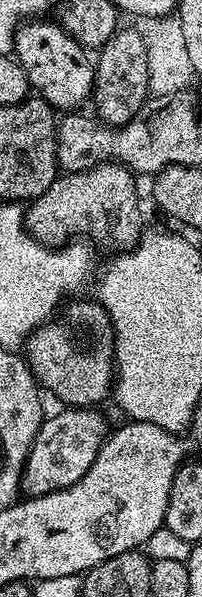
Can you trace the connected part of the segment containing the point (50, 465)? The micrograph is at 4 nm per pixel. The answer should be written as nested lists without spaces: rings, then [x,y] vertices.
[[[64,407],[63,412],[55,412],[46,417],[43,425],[33,438],[27,460],[23,463],[23,475],[19,486],[24,497],[44,496],[50,492],[60,492],[77,483],[93,466],[103,441],[109,435],[107,420],[94,407]]]

